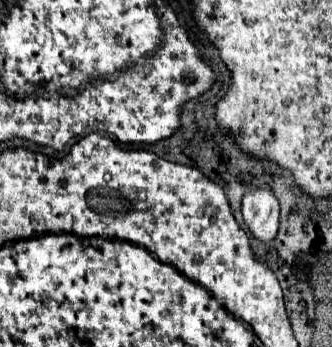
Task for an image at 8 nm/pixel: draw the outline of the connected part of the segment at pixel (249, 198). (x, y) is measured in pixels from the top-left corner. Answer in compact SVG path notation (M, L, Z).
M268 188L248 192L242 200L242 216L248 230L256 240L268 244L276 238L280 206L276 196Z

